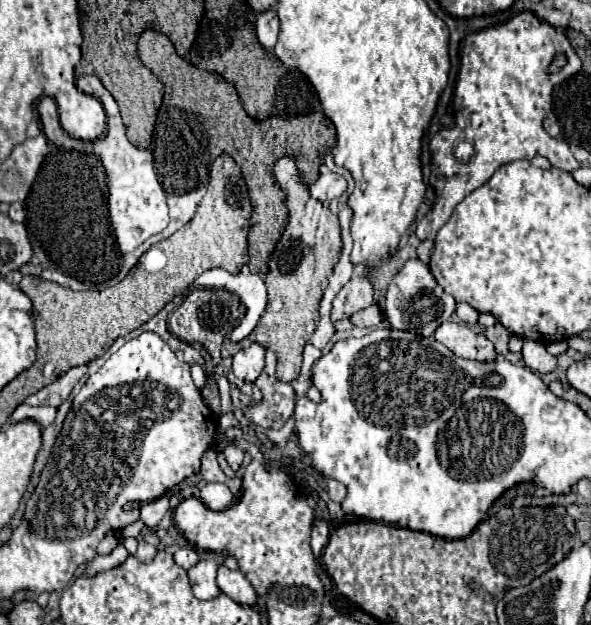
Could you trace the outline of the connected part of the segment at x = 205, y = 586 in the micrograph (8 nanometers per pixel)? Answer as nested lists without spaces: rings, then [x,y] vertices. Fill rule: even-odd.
[[[202,556],[192,568],[188,568],[188,578],[194,590],[194,596],[198,600],[210,600],[216,594],[220,594],[220,588],[216,586],[216,570],[220,562],[212,556]]]

